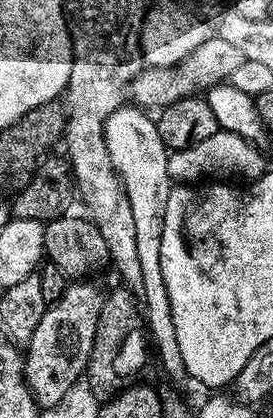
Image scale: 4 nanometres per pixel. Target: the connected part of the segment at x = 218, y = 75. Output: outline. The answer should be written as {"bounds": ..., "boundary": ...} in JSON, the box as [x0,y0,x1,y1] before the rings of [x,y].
{"bounds":[130,35,245,111],"boundary":[[[220,35],[208,36],[191,54],[169,69],[154,65],[142,68],[136,79],[130,82],[130,100],[138,107],[159,111],[170,103],[196,93],[207,91],[221,82],[230,80],[245,61],[243,53]]]}

